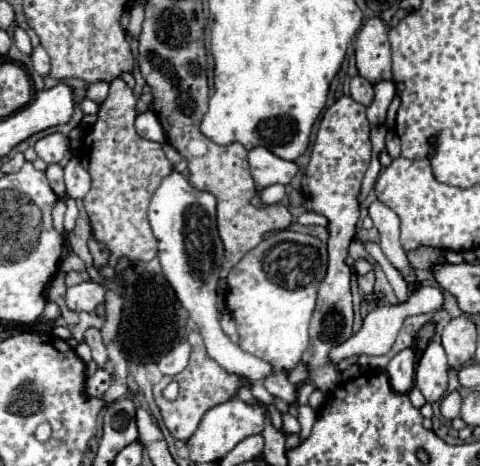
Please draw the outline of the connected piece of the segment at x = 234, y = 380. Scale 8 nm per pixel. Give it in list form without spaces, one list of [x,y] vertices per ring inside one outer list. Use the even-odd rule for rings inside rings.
[[[189,332],[187,334],[187,342],[191,344],[191,358],[189,358],[189,364],[183,372],[175,374],[175,376],[165,376],[159,384],[153,386],[153,396],[155,396],[155,402],[161,410],[161,418],[163,418],[163,424],[167,426],[167,430],[171,432],[173,438],[177,440],[183,440],[187,442],[191,438],[191,434],[197,430],[203,414],[217,406],[217,404],[223,404],[231,398],[237,396],[237,390],[243,388],[243,386],[251,386],[251,380],[249,378],[243,378],[243,376],[237,376],[237,374],[229,374],[225,372],[213,358],[207,356],[207,350],[205,350],[205,344],[201,340],[201,334],[199,332]],[[169,382],[177,382],[179,384],[179,394],[175,400],[167,400],[163,396],[163,390]]]

